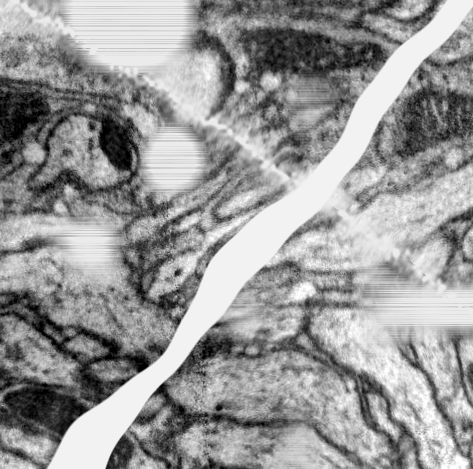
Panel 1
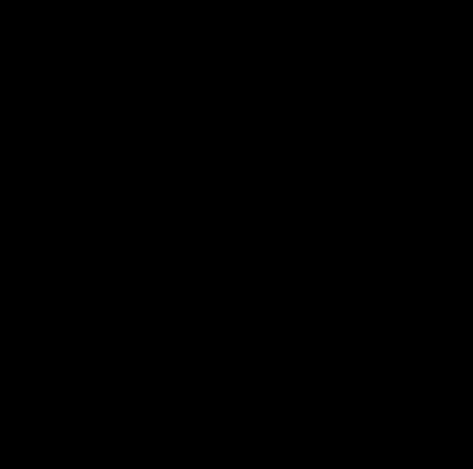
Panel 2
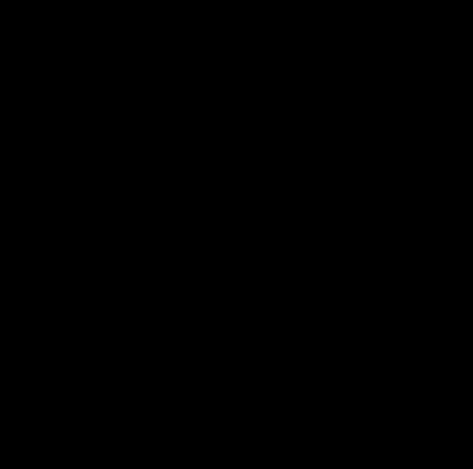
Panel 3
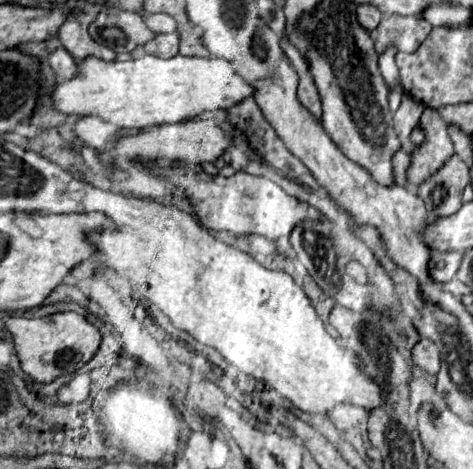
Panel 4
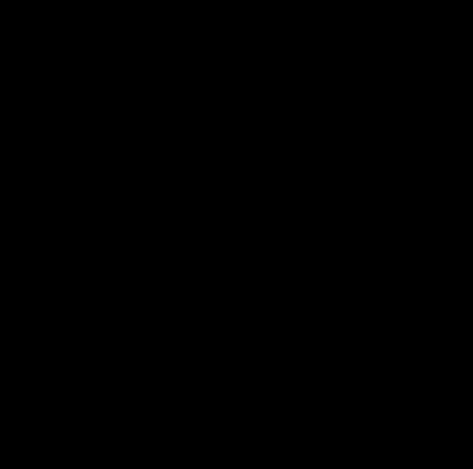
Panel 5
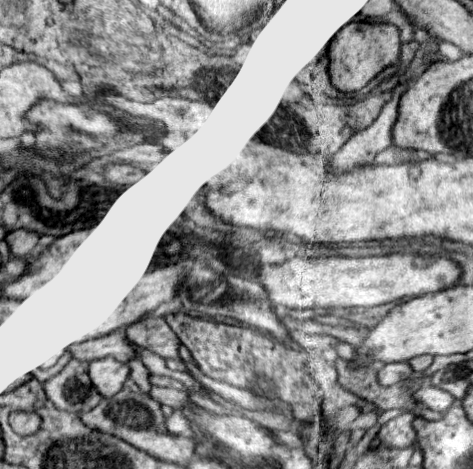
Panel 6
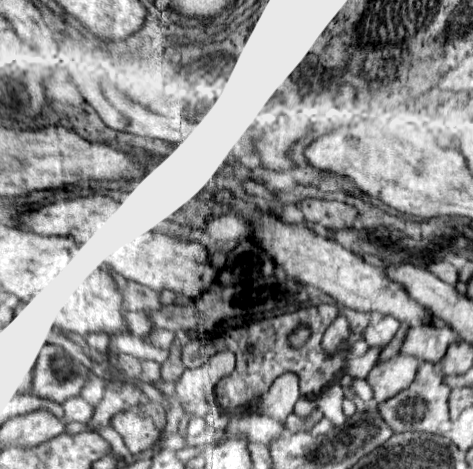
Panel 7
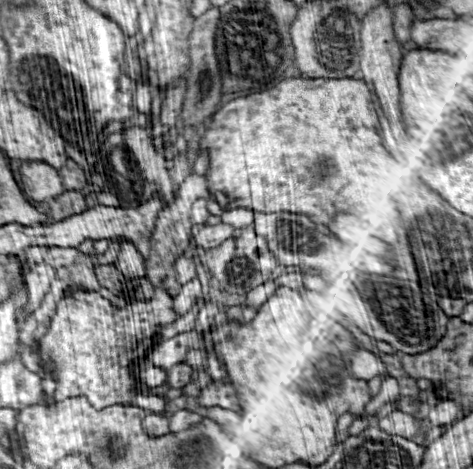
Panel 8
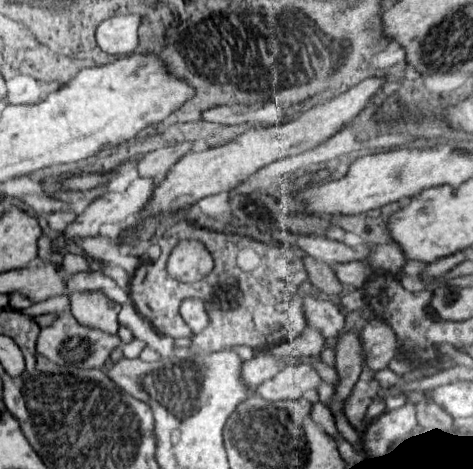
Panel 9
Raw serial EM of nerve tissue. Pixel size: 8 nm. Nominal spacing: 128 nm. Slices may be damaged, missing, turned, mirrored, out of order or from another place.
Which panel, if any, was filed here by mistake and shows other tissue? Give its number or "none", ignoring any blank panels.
8

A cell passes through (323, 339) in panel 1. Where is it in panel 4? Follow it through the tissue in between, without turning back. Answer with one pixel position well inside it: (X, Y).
(245, 204)

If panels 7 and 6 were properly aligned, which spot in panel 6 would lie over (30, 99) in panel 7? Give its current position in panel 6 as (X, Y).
(440, 135)

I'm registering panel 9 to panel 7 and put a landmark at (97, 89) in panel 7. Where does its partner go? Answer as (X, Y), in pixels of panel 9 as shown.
(347, 64)

